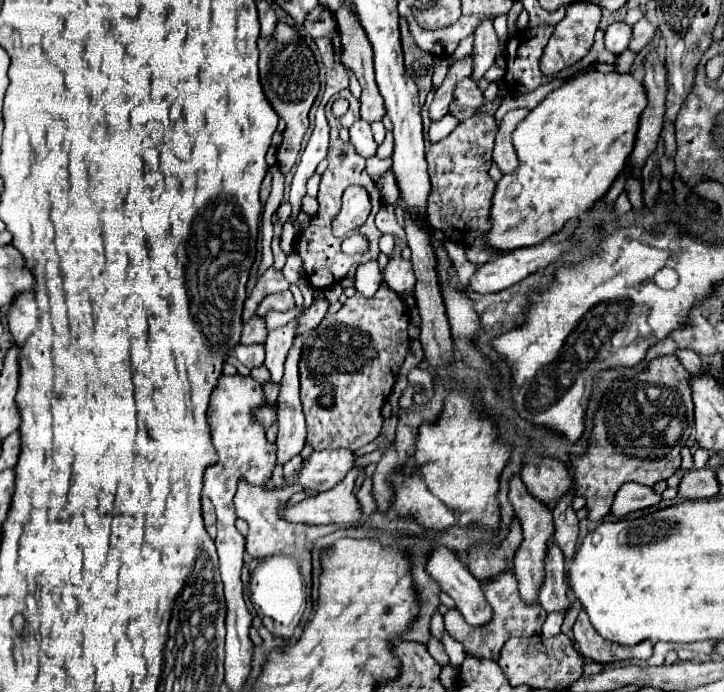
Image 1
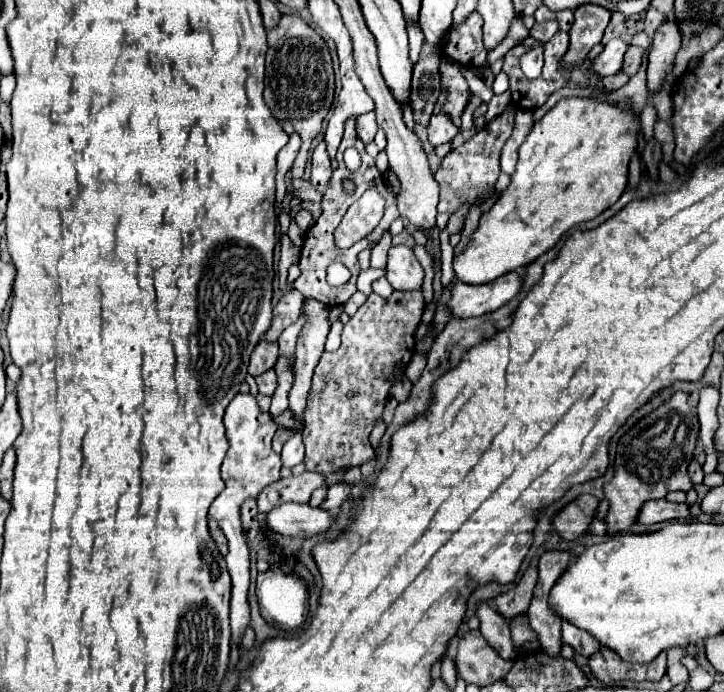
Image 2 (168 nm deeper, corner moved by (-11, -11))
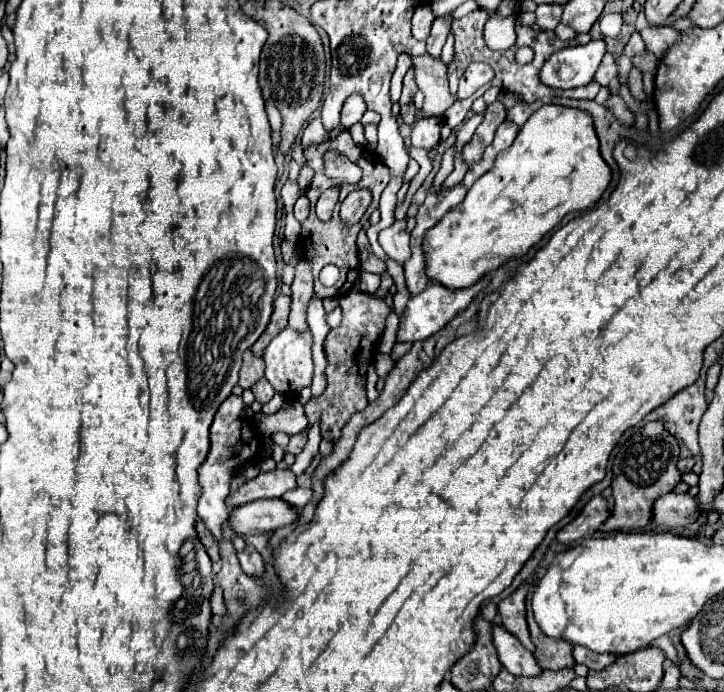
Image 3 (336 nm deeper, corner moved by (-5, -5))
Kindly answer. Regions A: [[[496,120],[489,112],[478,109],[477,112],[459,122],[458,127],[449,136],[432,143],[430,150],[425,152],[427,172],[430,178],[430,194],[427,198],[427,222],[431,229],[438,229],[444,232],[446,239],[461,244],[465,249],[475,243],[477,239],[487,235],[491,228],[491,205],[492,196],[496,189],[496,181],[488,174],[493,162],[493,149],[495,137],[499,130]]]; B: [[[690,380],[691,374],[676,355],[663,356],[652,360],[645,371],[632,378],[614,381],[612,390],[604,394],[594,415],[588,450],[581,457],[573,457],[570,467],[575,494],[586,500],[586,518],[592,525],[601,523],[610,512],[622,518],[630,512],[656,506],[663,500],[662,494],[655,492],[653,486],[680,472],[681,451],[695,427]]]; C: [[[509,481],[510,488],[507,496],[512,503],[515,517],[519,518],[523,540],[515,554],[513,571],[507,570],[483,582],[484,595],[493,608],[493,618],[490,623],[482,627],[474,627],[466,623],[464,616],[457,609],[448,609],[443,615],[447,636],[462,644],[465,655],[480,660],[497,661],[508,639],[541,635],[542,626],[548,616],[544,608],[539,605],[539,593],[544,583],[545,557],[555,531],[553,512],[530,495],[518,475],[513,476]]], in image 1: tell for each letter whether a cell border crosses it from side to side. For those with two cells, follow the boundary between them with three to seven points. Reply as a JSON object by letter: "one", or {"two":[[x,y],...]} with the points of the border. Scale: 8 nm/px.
{"A":"one","B":{"two":[[652,487],[636,481],[627,481],[613,497],[611,511]]},"C":{"two":[[513,570],[519,595],[527,603],[538,605]]}}

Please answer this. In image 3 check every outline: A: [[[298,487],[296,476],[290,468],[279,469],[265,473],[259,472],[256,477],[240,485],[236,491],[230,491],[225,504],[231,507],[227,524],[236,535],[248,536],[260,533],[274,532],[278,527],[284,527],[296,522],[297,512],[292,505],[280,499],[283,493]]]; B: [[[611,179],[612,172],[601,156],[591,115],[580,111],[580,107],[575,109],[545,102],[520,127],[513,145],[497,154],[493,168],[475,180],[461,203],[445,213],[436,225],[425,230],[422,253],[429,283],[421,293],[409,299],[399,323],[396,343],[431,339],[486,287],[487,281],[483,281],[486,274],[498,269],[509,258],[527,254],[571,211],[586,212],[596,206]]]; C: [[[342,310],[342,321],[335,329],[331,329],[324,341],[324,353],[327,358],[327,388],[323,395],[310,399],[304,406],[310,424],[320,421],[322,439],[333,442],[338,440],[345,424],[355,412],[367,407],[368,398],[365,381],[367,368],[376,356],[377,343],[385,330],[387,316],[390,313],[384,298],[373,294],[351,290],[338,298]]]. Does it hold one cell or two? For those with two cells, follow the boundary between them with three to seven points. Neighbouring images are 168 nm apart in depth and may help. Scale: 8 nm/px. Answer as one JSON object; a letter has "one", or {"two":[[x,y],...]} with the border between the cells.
{"A":{"two":[[279,498],[255,499],[231,508]]},"B":{"two":[[482,281],[480,280],[460,289],[451,289],[433,281],[429,282]]},"C":"one"}

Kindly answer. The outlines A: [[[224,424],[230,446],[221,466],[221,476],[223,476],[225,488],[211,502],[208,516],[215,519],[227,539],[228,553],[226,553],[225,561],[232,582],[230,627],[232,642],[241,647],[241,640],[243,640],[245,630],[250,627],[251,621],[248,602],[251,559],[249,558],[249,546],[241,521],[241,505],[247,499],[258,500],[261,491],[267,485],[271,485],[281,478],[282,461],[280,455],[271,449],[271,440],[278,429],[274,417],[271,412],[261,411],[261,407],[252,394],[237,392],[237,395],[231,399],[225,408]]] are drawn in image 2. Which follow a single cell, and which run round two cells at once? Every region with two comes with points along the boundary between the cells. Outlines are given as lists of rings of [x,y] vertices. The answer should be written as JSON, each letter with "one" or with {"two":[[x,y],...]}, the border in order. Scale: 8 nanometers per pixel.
{"A":"one"}

